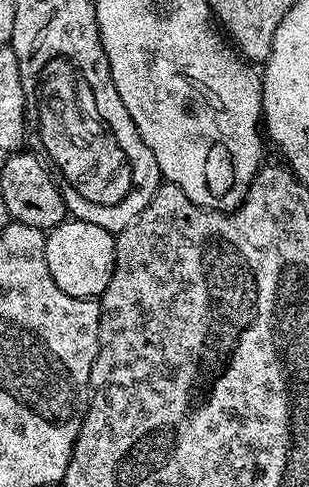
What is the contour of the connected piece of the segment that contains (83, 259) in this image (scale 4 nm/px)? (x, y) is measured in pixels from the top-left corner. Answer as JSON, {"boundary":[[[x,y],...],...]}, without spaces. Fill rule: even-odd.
{"boundary":[[[66,219],[45,233],[47,271],[51,271],[55,287],[59,287],[59,291],[67,291],[67,295],[72,297],[97,299],[103,291],[107,291],[113,278],[116,250],[114,234],[103,227],[95,227],[95,223]]]}

